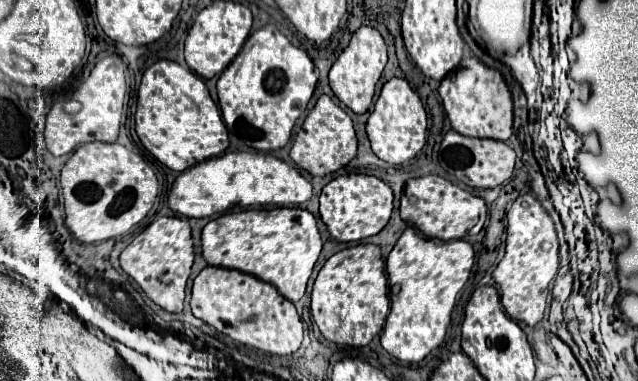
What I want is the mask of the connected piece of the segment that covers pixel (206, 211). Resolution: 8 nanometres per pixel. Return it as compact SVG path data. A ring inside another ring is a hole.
M222 153L182 171L168 195L168 205L184 217L212 217L256 205L298 205L312 197L310 181L270 153Z

